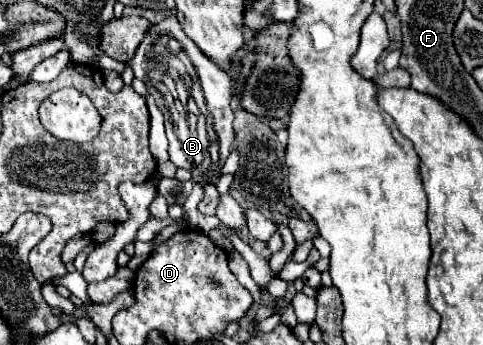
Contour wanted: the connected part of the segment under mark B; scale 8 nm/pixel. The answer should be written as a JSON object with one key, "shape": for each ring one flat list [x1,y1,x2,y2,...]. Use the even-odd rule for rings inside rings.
{"shape":[[168,16,164,18,160,24,152,26,146,34,146,38,142,40,140,48,134,54,134,60,130,62,130,68,134,70,134,78,146,82,148,92,156,98,156,106,162,110,164,114,164,124,166,124,166,138,168,138,168,154,170,160,192,172,192,182,212,182,216,184,216,180,220,178,220,168,224,164,224,160,230,154,230,146,234,142,234,128,232,128,232,108,230,108,230,100,232,100,232,78,228,76,228,72,224,72,220,66,216,66,182,30,180,22,176,20,176,16],[158,36,172,36,174,40,180,42,182,50,186,52,186,56,192,60,196,74,198,74,198,82,202,86,204,98,206,98,206,114,202,114,198,108,172,108,172,104,180,104,180,100,176,96,162,96,156,88,152,88,152,50,156,46,156,38]]}

